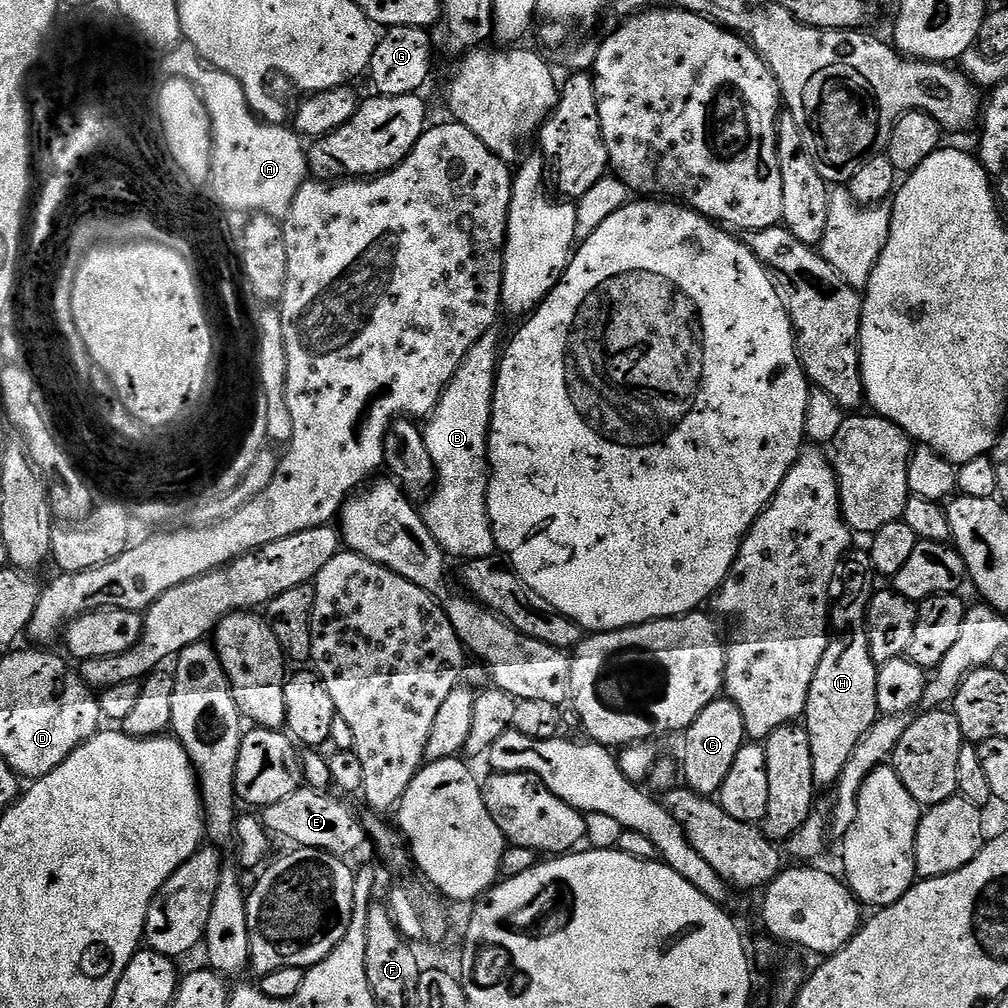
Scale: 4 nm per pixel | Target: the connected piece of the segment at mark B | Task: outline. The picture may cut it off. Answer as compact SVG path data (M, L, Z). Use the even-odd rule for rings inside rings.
M499 331L485 334L466 354L458 366L448 388L440 396L438 406L423 425L426 450L434 458L436 467L436 486L423 505L422 515L430 534L434 534L449 557L461 556L461 561L483 560L497 551L496 539L492 537L492 523L488 517L488 426L492 423L492 395L496 389L496 370L502 355Z

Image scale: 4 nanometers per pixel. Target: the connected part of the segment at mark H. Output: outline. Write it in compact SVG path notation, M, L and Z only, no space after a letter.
M849 551L841 560L828 587L830 635L826 654L822 654L814 682L810 682L810 694L806 698L802 717L802 726L810 738L814 782L820 790L831 789L840 781L842 770L846 770L846 762L850 762L858 742L862 742L881 715L878 706L878 665L868 645L868 607L878 580L867 551L856 551Z

